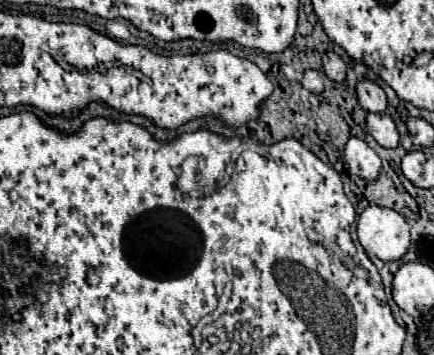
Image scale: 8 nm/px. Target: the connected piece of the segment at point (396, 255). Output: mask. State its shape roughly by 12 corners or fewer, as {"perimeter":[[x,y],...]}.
{"perimeter":[[367,207],[357,221],[367,255],[397,261],[409,225],[393,209]]}

